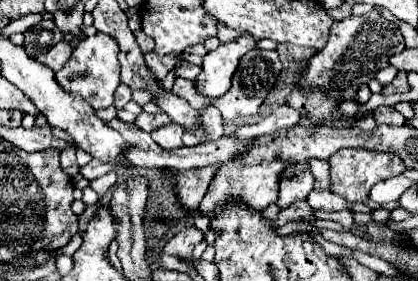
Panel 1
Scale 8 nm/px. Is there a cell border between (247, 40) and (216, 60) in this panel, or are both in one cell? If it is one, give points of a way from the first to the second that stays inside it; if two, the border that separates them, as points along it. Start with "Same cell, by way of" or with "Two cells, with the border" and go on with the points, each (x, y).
Same cell, by way of (229, 56)

